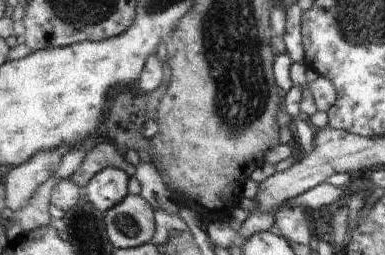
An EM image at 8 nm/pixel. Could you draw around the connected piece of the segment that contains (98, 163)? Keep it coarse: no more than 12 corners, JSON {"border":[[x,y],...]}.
{"border":[[99,144],[88,152],[72,182],[87,189],[110,167],[136,176],[115,144]]}

